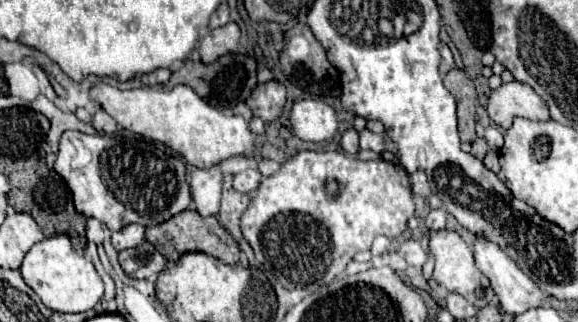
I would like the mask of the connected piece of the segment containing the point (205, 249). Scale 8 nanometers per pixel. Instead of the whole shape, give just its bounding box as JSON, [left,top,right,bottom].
[145,210,239,266]

